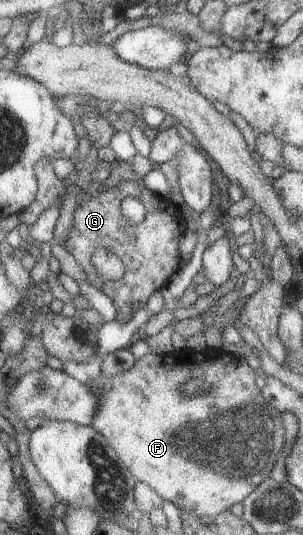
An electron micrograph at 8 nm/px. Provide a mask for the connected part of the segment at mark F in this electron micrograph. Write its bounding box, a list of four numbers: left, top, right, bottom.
[84,347,284,518]

